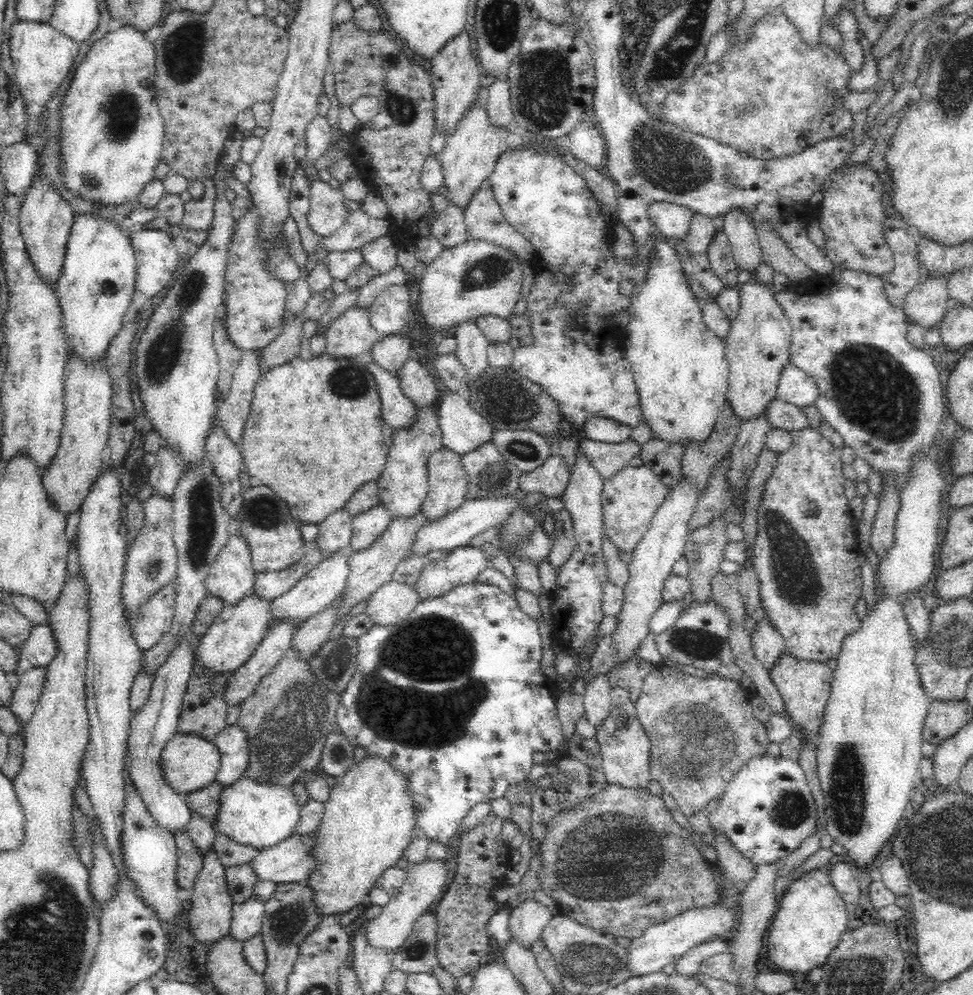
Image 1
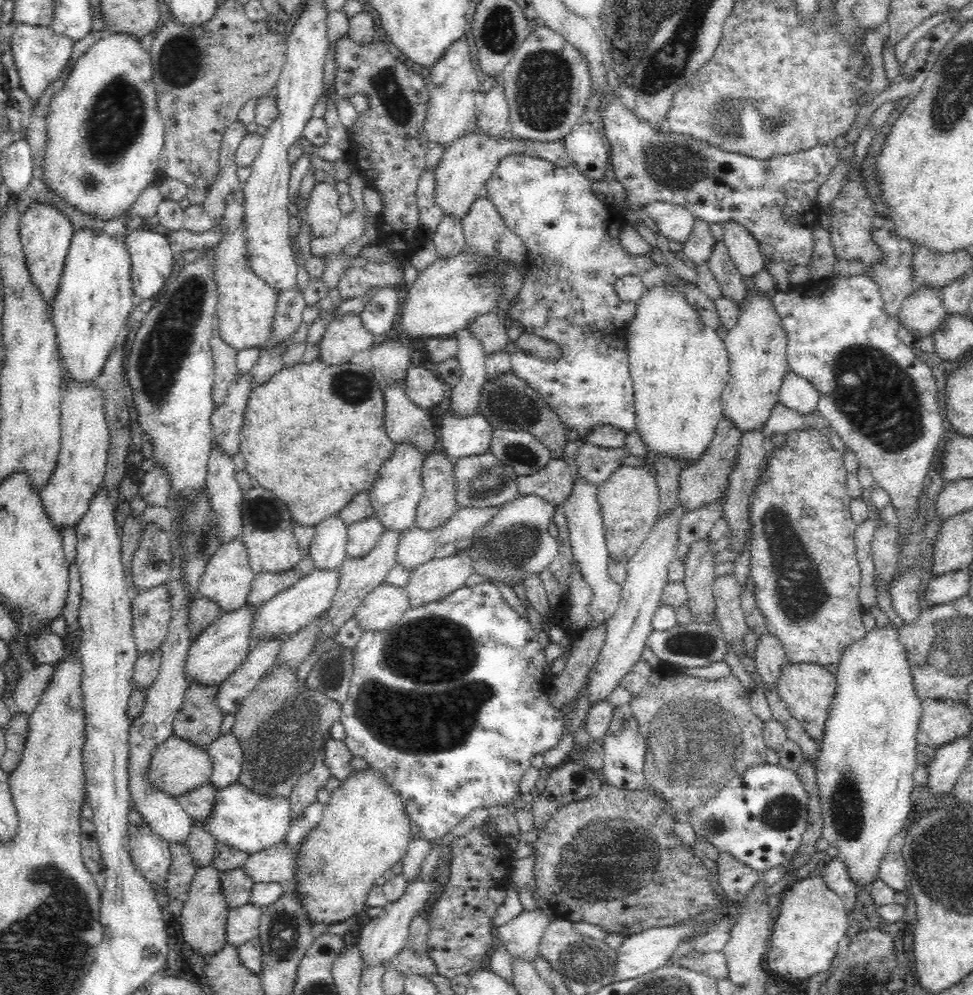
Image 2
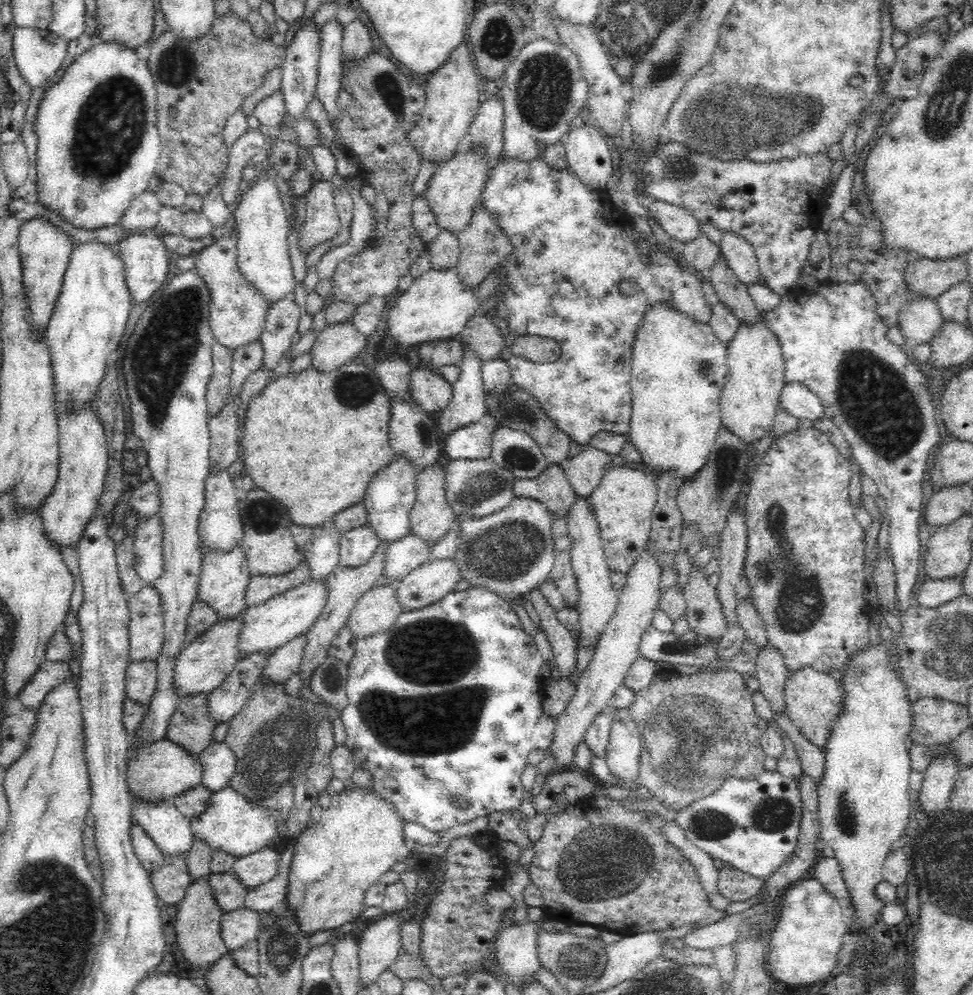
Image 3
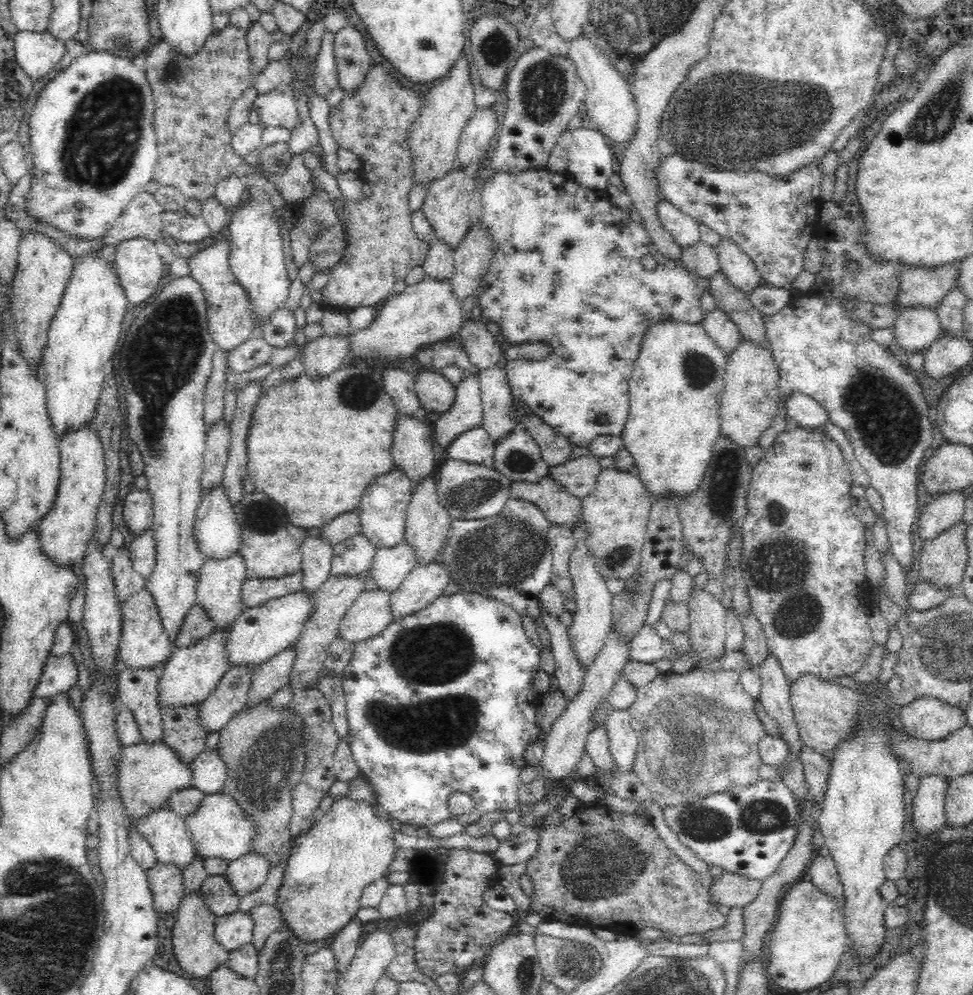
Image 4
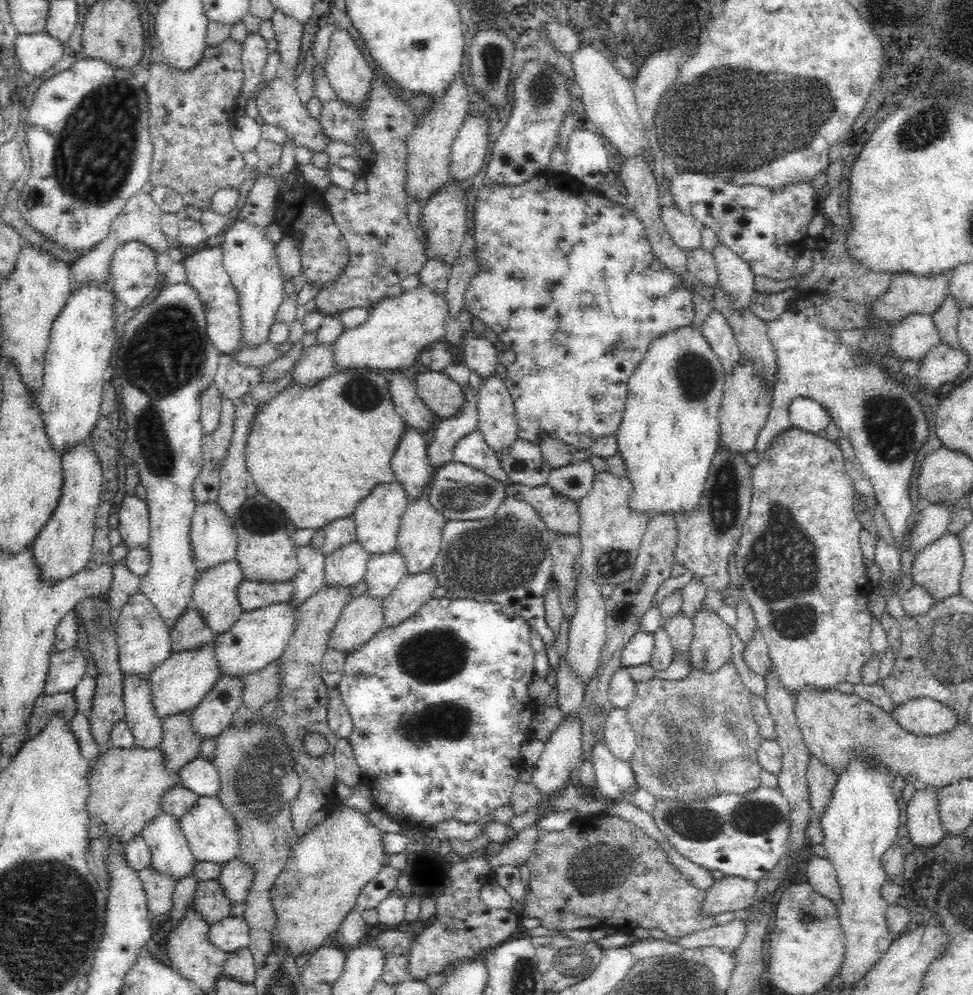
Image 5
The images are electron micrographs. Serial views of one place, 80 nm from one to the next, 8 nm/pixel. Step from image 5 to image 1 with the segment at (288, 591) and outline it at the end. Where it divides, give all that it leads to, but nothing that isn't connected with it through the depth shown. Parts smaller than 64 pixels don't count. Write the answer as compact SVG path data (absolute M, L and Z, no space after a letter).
M309 540L304 543L304 556L298 562L279 571L257 573L253 592L258 596L263 596L266 600L273 600L285 595L322 559L323 556L316 540Z

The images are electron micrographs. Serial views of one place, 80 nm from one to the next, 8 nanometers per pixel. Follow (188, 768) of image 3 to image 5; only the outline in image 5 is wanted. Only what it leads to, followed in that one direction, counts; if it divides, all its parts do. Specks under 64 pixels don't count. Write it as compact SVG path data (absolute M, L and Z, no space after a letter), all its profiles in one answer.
M109 745L107 751L102 751L100 762L90 776L88 813L91 818L100 819L103 836L119 836L125 844L136 834L141 834L145 825L162 810L164 794L181 784L180 771L168 769L168 761L160 746L146 749L140 746L119 748Z

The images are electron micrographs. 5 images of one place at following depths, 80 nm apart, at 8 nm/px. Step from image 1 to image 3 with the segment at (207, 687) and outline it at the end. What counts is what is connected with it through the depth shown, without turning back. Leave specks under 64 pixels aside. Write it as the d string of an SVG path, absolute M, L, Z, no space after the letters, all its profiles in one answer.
M196 692L182 696L167 728L166 738L188 749L192 755L199 756L214 743L217 722L210 716L208 695Z

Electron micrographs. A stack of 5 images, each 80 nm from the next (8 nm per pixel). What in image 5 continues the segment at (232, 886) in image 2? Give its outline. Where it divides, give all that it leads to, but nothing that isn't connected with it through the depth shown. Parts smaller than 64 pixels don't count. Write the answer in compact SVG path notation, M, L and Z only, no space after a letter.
M213 879L199 882L193 906L211 925L230 916L234 904L224 895L220 881Z

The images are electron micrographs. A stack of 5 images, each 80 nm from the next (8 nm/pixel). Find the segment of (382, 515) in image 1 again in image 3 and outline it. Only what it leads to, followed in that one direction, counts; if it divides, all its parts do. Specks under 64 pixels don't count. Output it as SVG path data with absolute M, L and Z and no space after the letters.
M367 524L346 530L341 538L339 564L344 566L366 564L380 542L377 532Z

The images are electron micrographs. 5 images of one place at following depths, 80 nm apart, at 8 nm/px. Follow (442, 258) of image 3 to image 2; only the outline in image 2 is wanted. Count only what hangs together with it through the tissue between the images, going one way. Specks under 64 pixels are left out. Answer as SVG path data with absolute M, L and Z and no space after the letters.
M444 214L432 235L439 258L454 256L454 254L462 252L466 246L464 235L461 219L451 216L451 214Z

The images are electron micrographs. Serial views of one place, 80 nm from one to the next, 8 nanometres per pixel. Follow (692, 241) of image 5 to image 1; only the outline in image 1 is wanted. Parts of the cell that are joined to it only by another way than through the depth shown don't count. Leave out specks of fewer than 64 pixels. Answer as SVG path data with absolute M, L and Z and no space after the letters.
M658 201L648 207L647 214L658 235L682 239L688 234L693 211L676 203Z

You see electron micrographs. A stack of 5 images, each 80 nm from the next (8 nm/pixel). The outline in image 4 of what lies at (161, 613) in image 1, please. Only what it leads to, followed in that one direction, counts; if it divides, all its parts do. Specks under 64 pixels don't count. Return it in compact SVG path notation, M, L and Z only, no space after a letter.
M145 588L135 592L121 606L123 612L123 631L119 646L119 660L123 667L153 667L165 662L171 655L170 641L159 613L154 597Z

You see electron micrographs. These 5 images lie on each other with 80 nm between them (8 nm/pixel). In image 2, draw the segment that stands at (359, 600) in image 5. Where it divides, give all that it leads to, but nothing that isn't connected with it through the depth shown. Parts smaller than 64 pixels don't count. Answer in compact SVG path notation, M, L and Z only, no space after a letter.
M384 582L366 595L354 617L364 631L386 631L398 626L410 607L405 587Z

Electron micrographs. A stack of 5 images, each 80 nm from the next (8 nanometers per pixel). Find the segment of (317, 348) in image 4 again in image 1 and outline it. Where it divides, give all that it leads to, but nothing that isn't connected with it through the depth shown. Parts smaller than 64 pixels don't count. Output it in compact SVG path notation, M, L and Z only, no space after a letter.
M353 305L332 321L326 332L325 352L334 358L356 358L380 340L372 327L370 307Z

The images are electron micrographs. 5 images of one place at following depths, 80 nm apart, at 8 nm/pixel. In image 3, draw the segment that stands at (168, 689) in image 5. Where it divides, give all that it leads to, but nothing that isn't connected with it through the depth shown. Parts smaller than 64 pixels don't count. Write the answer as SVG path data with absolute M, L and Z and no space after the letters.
M241 615L219 618L218 622L212 624L204 634L200 634L196 640L186 644L175 664L175 688L179 690L181 696L196 692L210 694L226 680L228 673L234 670L236 663L244 656L239 651L242 623Z

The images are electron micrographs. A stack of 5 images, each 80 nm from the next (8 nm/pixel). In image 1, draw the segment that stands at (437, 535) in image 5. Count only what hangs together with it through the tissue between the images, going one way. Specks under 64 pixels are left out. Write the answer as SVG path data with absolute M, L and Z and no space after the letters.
M449 448L435 450L428 459L428 492L421 506L421 511L429 522L440 520L448 512L456 510L468 498L469 476L464 470L462 454Z

